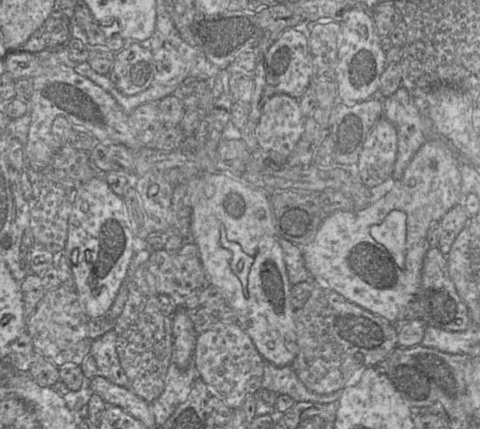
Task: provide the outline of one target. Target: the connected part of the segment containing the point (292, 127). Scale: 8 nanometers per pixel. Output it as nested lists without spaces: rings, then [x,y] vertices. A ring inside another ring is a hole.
[[[275,94],[265,102],[255,133],[259,148],[269,153],[268,162],[285,165],[303,134],[305,118],[299,100],[287,94]]]

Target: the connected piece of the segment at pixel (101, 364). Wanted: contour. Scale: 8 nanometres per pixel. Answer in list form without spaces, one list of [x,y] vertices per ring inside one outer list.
[[[110,330],[101,337],[92,341],[90,355],[96,360],[98,376],[129,388],[129,380],[125,374],[116,350],[117,335]]]

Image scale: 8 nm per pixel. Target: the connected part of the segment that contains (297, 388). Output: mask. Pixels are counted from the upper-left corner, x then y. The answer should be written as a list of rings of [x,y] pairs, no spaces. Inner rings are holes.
[[[270,362],[265,363],[261,388],[288,395],[296,402],[329,404],[337,402],[341,396],[341,391],[316,394],[305,387],[291,366],[279,367]]]

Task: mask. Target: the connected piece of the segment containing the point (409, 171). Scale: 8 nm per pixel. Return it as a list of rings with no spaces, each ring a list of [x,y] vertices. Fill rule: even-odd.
[[[443,137],[428,138],[410,160],[401,179],[395,182],[394,186],[386,195],[363,209],[336,211],[330,215],[326,215],[314,239],[305,247],[300,247],[302,248],[305,267],[309,272],[311,279],[340,294],[348,301],[362,307],[363,309],[382,317],[392,324],[397,324],[403,310],[418,297],[422,280],[423,262],[425,255],[430,248],[427,240],[427,234],[431,222],[439,221],[452,207],[461,202],[461,174],[459,170],[459,159],[455,151],[446,143]]]

